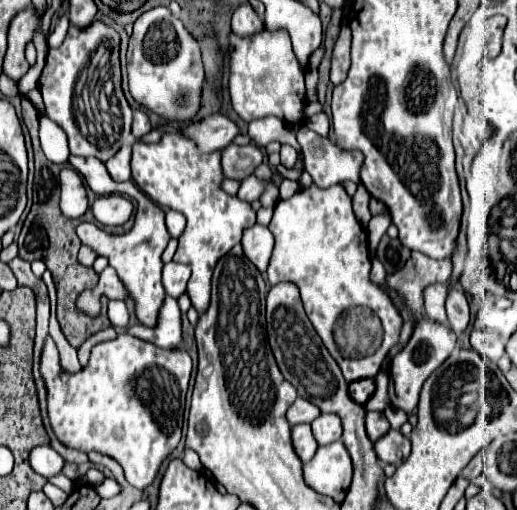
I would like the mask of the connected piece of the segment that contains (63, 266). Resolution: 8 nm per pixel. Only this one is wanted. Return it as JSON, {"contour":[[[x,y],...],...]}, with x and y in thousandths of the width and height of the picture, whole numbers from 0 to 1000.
{"contour":[[[68,304],[68,355],[60,363],[60,410],[48,425],[44,449],[37,457],[37,504],[41,508],[79,508],[91,527],[103,539],[106,563],[110,563],[110,618],[114,618],[114,637],[126,653],[126,661],[133,665],[133,673],[141,680],[153,680],[172,657],[215,641],[215,629],[207,622],[207,598],[195,610],[195,618],[188,625],[176,625],[161,614],[153,614],[145,606],[145,586],[161,567],[180,567],[191,551],[188,535],[176,524],[161,524],[149,512],[149,492],[157,484],[157,473],[145,457],[145,445],[157,437],[157,429],[130,429],[118,414],[114,414],[114,355],[110,355],[110,335],[118,335],[118,324],[103,324],[99,316],[91,316],[87,308],[79,312],[79,320],[72,320]]]}

